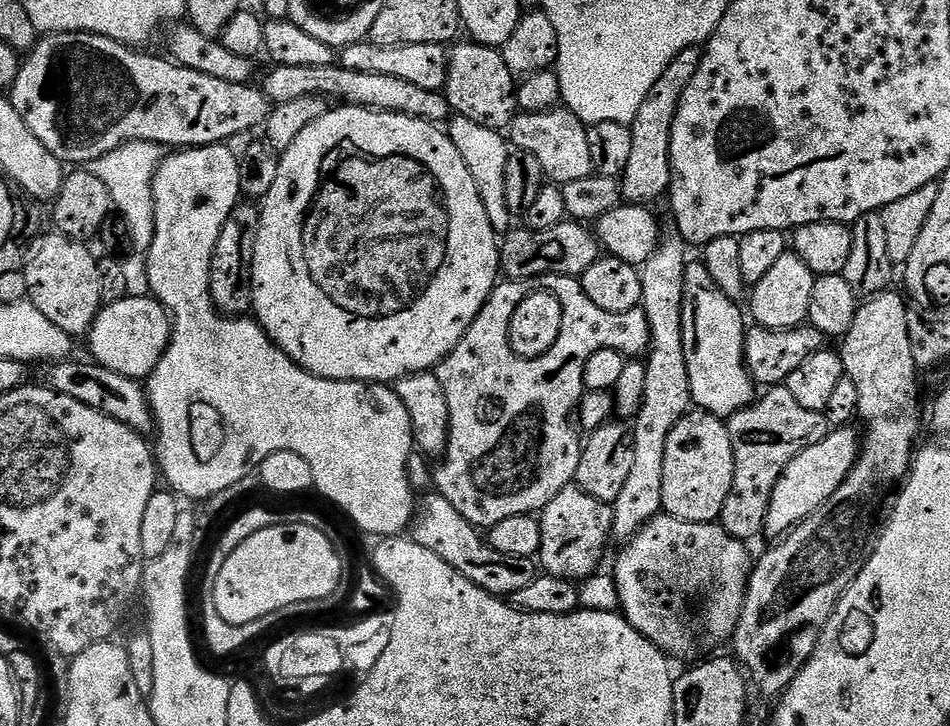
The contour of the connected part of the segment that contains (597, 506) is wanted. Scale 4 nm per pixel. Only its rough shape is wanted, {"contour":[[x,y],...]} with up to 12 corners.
{"contour":[[575,482],[539,513],[538,564],[583,582],[601,571],[613,505]]}

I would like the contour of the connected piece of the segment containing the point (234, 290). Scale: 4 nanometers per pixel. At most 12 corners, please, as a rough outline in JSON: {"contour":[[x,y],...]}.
{"contour":[[241,202],[212,251],[210,294],[229,318],[252,312],[260,208]]}

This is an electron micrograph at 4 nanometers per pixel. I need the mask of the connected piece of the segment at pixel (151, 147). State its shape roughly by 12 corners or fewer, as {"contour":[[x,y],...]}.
{"contour":[[129,140],[90,165],[124,217],[130,248],[154,242],[161,145]]}

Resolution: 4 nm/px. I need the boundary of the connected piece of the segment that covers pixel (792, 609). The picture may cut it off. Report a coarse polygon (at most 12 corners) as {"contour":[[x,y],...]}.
{"contour":[[910,304],[838,348],[864,423],[842,486],[748,580],[734,656],[779,697],[872,557],[918,448]]}

